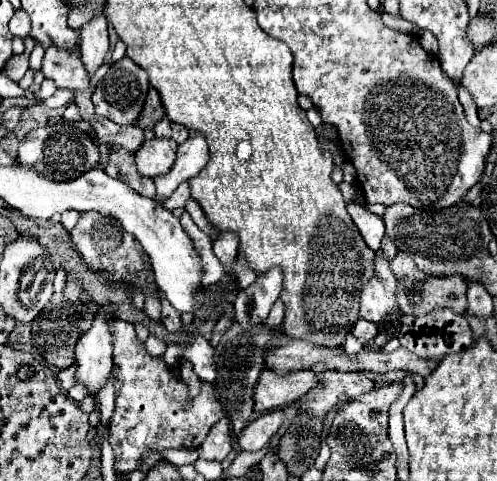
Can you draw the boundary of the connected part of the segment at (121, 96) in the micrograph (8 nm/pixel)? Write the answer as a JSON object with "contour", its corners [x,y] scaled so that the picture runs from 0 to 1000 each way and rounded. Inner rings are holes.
{"contour":[[[243,121],[239,129],[227,129],[223,141],[215,146],[215,154],[203,162],[199,179],[187,191],[187,220],[191,220],[191,237],[211,241],[243,262],[264,262],[272,258],[272,245],[280,241],[292,200],[300,187],[300,166],[288,141],[280,141],[264,121]]]}

